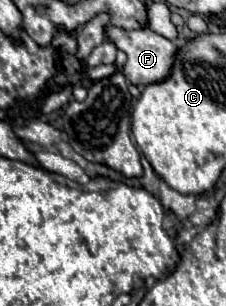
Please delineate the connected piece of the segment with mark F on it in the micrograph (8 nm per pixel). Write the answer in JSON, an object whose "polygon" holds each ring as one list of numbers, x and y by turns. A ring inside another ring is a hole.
{"polygon":[[107,28,107,34,111,38,111,42,115,42,115,46,119,50,123,50,127,54,127,62,123,66,123,74,125,78,133,84,133,86,147,86,147,84,157,84,169,78,175,56,177,56,177,46,175,42,163,38,161,34,149,30,149,28,141,28,141,30,121,30,121,28]]}

